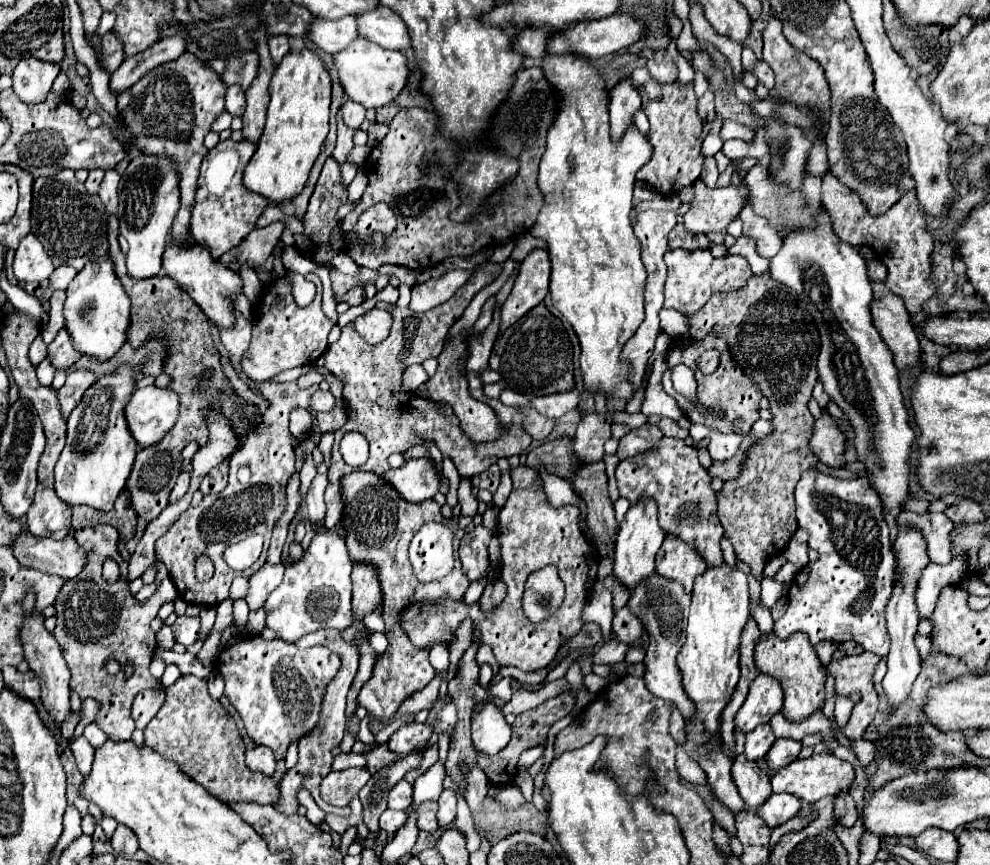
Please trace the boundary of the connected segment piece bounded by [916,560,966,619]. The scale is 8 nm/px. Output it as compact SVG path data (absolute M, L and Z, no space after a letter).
M956 560L950 564L936 564L930 562L926 566L926 570L922 572L922 578L918 582L918 590L916 590L916 605L918 608L920 619L926 618L932 612L932 604L936 602L936 596L940 592L940 588L948 586L948 584L956 584L962 580L966 572L966 564L964 560Z

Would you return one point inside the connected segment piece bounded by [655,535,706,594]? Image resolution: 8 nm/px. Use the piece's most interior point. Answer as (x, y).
(676, 560)

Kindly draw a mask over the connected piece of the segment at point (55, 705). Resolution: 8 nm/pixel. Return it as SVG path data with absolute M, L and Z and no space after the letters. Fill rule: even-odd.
M28 592L28 596L24 598L24 612L26 612L26 616L28 616L28 620L24 622L24 628L22 628L22 632L20 632L20 638L22 638L22 646L24 646L24 656L26 656L26 660L30 662L30 670L34 670L38 676L40 676L40 682L42 682L42 696L40 696L40 700L42 700L42 704L44 704L44 708L48 710L48 714L50 714L50 718L54 720L54 728L56 728L56 736L60 738L60 740L64 740L64 736L62 736L62 724L64 724L64 720L68 718L68 714L70 714L70 700L68 700L68 682L70 682L70 672L68 672L68 666L66 666L66 662L64 662L64 658L62 658L62 652L60 652L60 646L56 644L56 638L44 628L44 616L42 614L38 614L38 616L30 616L30 610L32 610L32 606L34 606L34 594L32 592Z

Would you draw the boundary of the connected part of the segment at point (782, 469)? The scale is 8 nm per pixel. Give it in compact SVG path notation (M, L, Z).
M768 272L762 276L752 276L748 288L744 292L734 292L732 296L714 296L708 304L696 314L690 316L690 336L694 340L704 340L710 334L716 334L726 340L732 358L738 366L744 368L748 378L762 390L762 394L770 400L772 412L772 434L752 444L744 456L744 464L740 476L734 480L726 480L724 488L718 492L718 518L724 526L724 536L730 538L736 554L740 560L748 562L752 574L762 580L764 562L772 556L778 556L786 550L792 534L796 532L796 500L794 488L806 470L818 470L820 460L808 448L808 440L812 434L814 416L808 410L808 400L812 398L812 388L818 380L816 374L816 358L820 352L820 336L814 326L812 316L802 308L800 300L794 296L792 290L784 288L780 282L774 282Z

